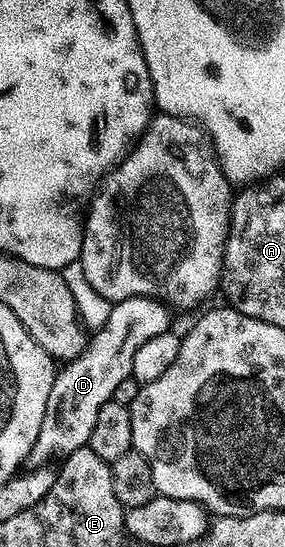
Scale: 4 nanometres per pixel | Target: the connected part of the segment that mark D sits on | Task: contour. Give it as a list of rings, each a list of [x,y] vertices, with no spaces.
[[[129,297],[117,302],[111,308],[108,323],[93,330],[82,352],[55,372],[52,391],[48,391],[48,407],[44,407],[44,419],[40,423],[40,435],[36,435],[36,443],[32,443],[32,451],[26,456],[26,465],[31,470],[49,466],[65,459],[72,451],[89,446],[100,407],[112,400],[116,386],[130,377],[132,359],[140,343],[171,328],[169,312],[171,310],[163,302],[152,297]]]

